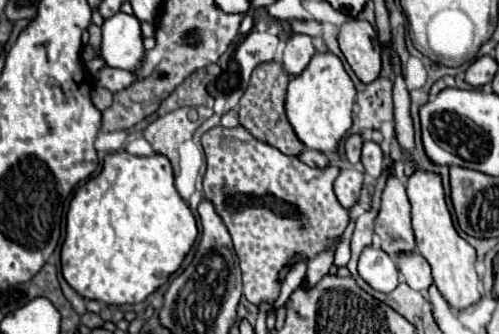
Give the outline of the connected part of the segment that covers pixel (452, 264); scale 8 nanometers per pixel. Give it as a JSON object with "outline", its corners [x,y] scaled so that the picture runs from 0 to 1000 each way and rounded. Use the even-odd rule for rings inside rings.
{"outline":[[[844,509],[832,515],[816,539],[816,587],[824,605],[836,749],[860,784],[872,856],[912,928],[928,928],[944,910],[956,910],[964,892],[964,874],[960,874],[960,838],[952,820],[952,743],[916,701],[904,665],[904,641],[892,611],[892,575],[884,557],[884,533],[876,521],[860,521]]]}

